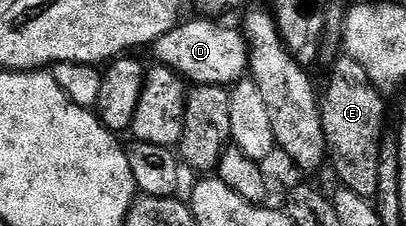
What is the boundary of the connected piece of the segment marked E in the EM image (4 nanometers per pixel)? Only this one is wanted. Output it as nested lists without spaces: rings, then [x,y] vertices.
[[[341,55],[331,68],[328,89],[325,92],[323,89],[320,105],[320,121],[324,127],[324,142],[330,153],[330,164],[336,167],[336,176],[343,187],[354,190],[354,194],[359,196],[372,198],[378,190],[378,162],[382,137],[385,135],[386,100],[372,84],[366,70],[347,55]]]

